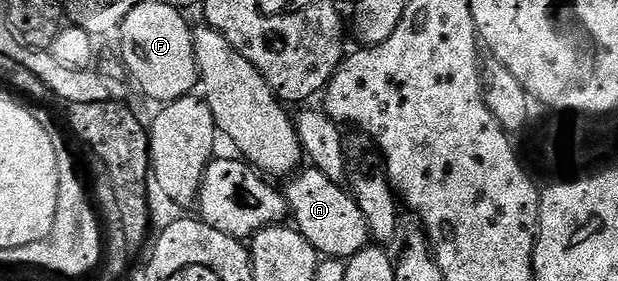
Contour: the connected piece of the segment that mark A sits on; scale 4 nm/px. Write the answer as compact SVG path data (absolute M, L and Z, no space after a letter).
M307 166L296 171L286 184L285 197L290 219L316 252L324 257L346 262L368 246L369 233L365 218L357 206L354 195L350 191L347 193L342 188L342 183L325 178L325 174Z

